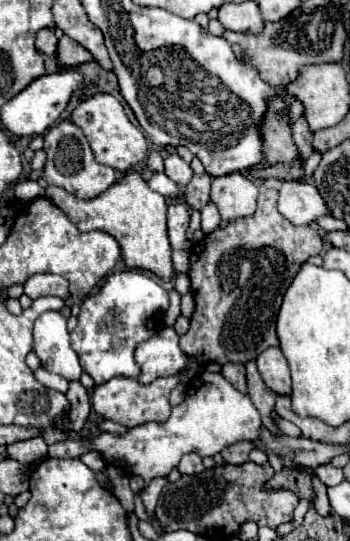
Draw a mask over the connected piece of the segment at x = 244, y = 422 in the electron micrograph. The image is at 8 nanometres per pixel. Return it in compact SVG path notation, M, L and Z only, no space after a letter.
M200 372L196 374L188 386L186 386L186 398L182 404L172 408L170 418L162 422L148 422L144 426L136 426L128 430L124 436L112 436L112 434L98 434L96 438L80 438L80 440L66 440L56 442L48 448L48 456L52 458L78 458L82 452L98 450L106 462L122 468L128 476L138 474L146 482L150 482L156 476L170 474L182 454L194 452L198 456L214 456L224 446L230 446L238 440L254 440L258 438L260 430L260 414L254 408L250 396L240 394L222 374L212 372Z

